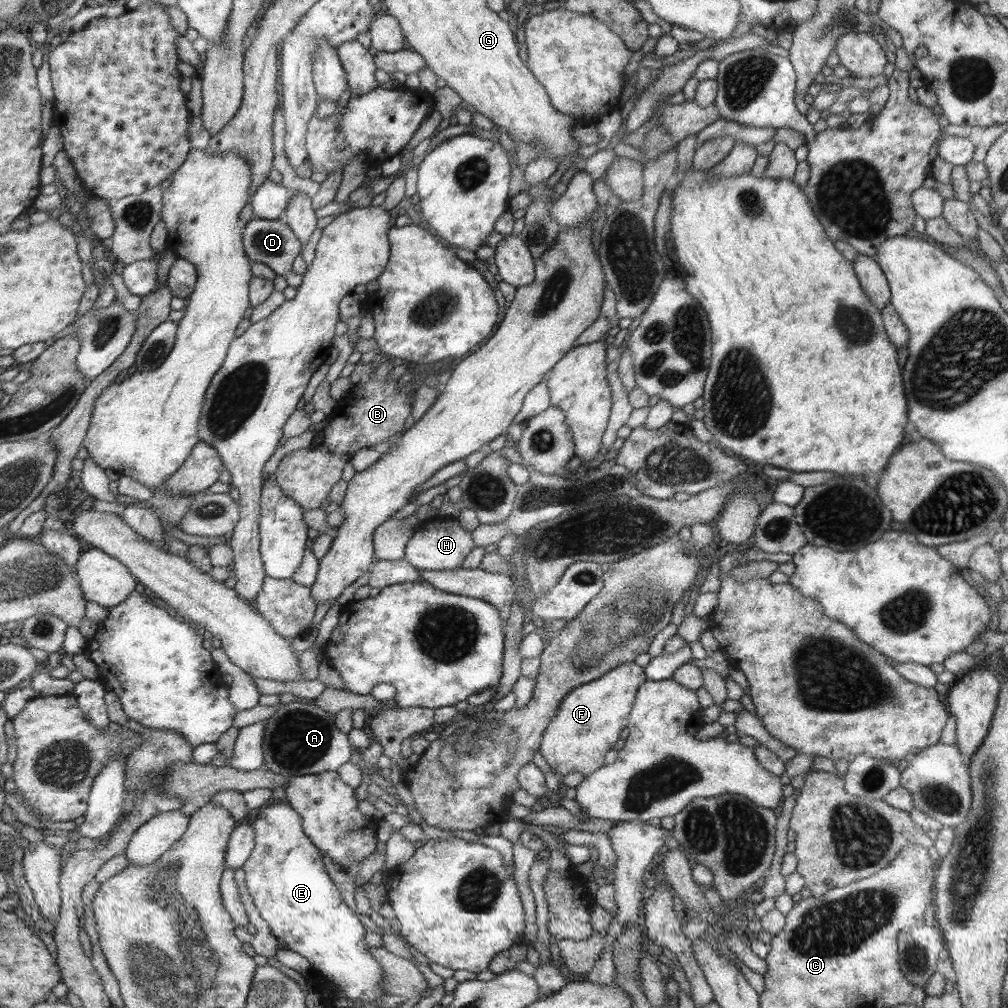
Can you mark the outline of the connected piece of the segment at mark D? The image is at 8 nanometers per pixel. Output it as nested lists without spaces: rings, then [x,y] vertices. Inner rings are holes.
[[[252,218],[245,228],[245,249],[250,260],[269,266],[278,276],[284,276],[288,286],[298,288],[303,276],[292,271],[301,242],[283,218],[264,220]]]

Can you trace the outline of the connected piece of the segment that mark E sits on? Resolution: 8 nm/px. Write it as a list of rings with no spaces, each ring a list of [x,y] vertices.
[[[271,801],[258,813],[251,827],[254,829],[255,847],[241,869],[245,872],[248,892],[270,930],[284,948],[293,950],[310,961],[312,976],[320,988],[319,994],[325,1006],[341,997],[378,1006],[377,1001],[386,995],[386,990],[382,988],[385,970],[382,969],[381,962],[368,952],[364,944],[364,928],[342,902],[338,888],[324,868],[320,849],[304,831],[301,813],[288,803]]]

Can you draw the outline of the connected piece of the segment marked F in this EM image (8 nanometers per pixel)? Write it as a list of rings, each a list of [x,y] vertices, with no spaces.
[[[626,663],[604,676],[575,688],[561,702],[560,710],[550,721],[539,751],[558,777],[578,773],[586,779],[606,766],[606,756],[620,740],[620,732],[628,726],[637,692],[648,677],[645,668]]]

